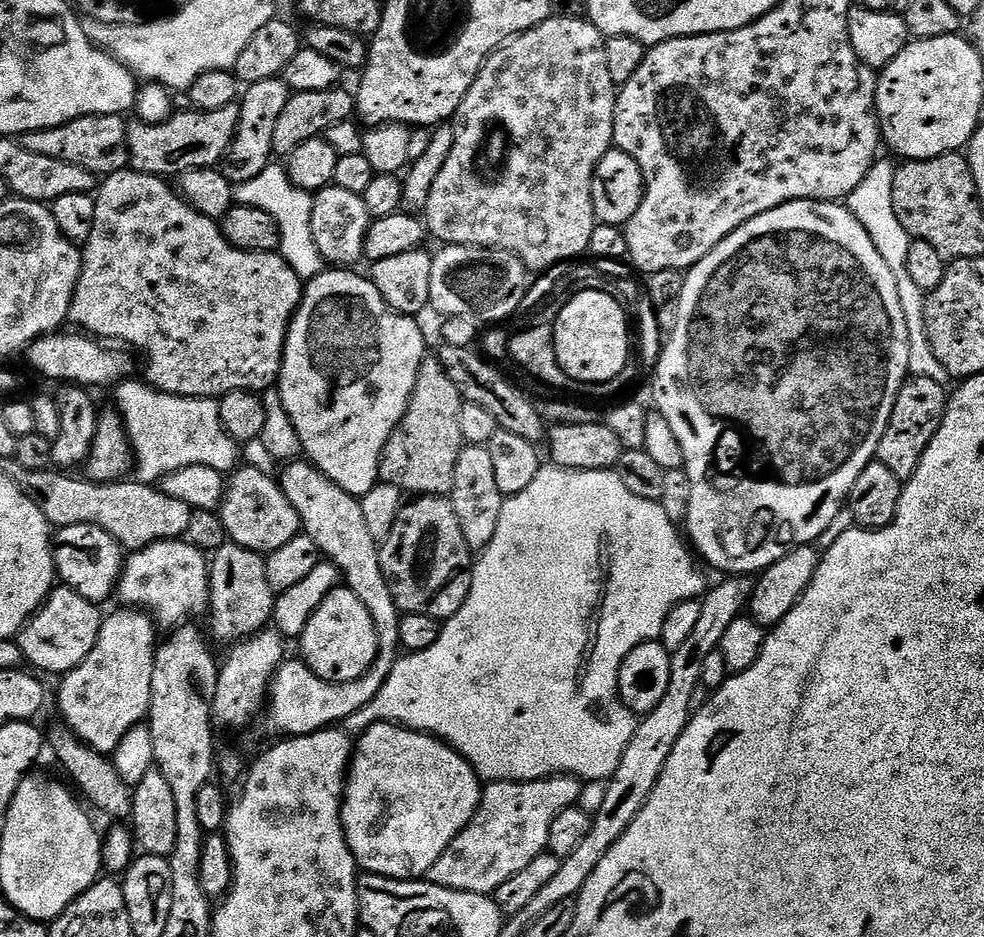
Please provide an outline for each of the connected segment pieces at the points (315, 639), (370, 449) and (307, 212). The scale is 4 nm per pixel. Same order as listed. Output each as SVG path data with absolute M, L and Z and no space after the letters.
M337 586L322 598L314 614L300 629L298 639L303 663L327 685L349 684L365 676L380 652L372 609L347 586Z
M328 270L307 281L300 309L284 341L284 365L278 389L284 412L309 461L354 497L362 497L380 480L380 459L404 419L416 379L426 359L424 332L411 316L402 316L384 301L367 275Z
M270 166L262 174L258 174L258 178L243 181L238 188L239 203L249 204L255 208L265 208L275 220L281 221L285 225L296 224L296 228L285 227L280 233L278 252L279 255L283 256L285 262L293 266L321 263L322 257L314 242L310 227L313 197L309 193L302 192L294 187L283 167L276 167Z

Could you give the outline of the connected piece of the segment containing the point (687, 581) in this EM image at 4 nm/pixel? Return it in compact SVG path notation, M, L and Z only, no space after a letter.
M555 466L541 467L540 473L534 478L534 482L530 482L530 486L526 490L522 490L516 496L509 496L505 499L502 506L502 514L498 518L498 530L494 534L494 538L488 543L487 548L483 549L481 558L472 569L472 585L468 591L466 602L458 610L458 614L454 614L448 620L443 621L440 632L440 637L433 642L429 648L421 647L419 651L411 654L404 654L397 659L395 666L392 668L392 673L386 678L386 682L382 686L382 690L378 690L378 694L366 705L362 710L358 710L352 715L350 724L351 727L356 727L356 730L369 728L371 724L379 724L381 722L395 722L403 724L405 728L411 728L413 732L426 732L436 737L437 740L444 741L445 744L451 744L465 760L471 764L476 775L484 782L495 781L533 781L546 780L548 777L571 776L581 781L601 782L611 779L613 773L616 772L620 765L622 754L625 753L626 746L629 745L630 738L636 730L635 715L629 711L627 707L620 701L620 691L618 690L618 674L621 672L622 662L625 661L626 655L630 651L637 648L638 645L644 644L648 640L659 639L662 626L665 625L666 615L670 612L674 605L688 600L699 599L706 590L703 576L695 569L696 566L690 556L691 551L681 540L677 530L675 521L669 518L667 510L659 501L640 498L636 494L630 494L630 490L626 490L626 486L621 482L619 475L613 470L606 471L574 471L569 468L558 468Z

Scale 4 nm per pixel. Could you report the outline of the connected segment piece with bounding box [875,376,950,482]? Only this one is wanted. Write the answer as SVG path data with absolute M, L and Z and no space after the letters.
M912 376L901 386L897 401L894 402L893 413L890 414L889 425L882 435L875 457L886 466L890 466L890 470L894 470L901 482L911 481L912 475L918 470L922 454L926 454L934 434L938 434L944 416L948 413L949 399L949 389L934 382L934 378Z

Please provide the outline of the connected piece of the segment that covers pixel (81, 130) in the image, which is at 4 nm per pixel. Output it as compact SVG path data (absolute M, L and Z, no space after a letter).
M123 115L118 116L83 116L74 118L62 126L54 126L46 130L26 132L19 137L18 143L30 154L40 154L42 158L54 158L58 162L70 162L70 166L82 166L82 170L91 172L97 178L113 176L115 172L123 172L128 164L128 124Z

